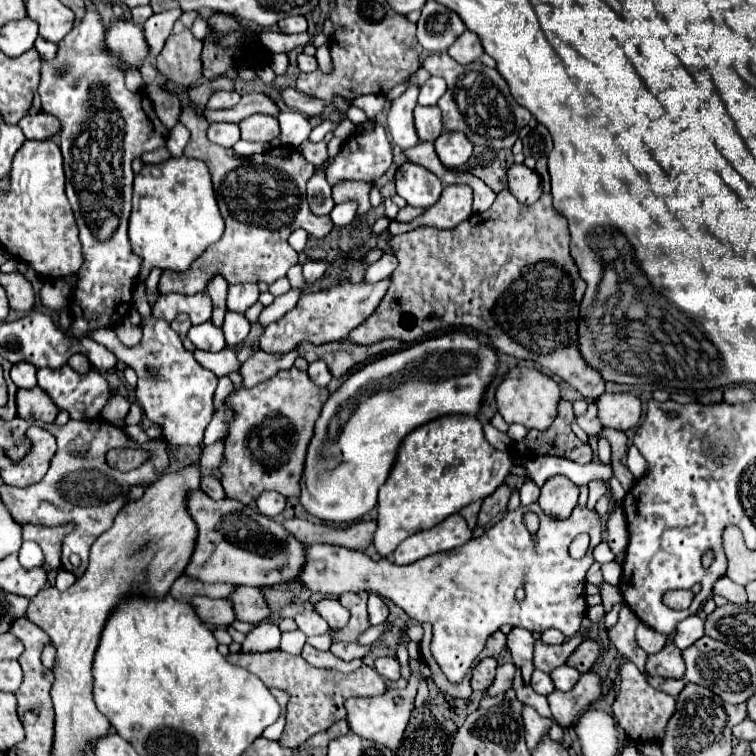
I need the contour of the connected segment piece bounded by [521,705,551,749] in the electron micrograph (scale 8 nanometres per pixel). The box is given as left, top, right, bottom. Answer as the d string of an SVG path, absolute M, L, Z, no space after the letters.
M525 705L523 707L523 725L525 725L525 739L527 739L527 747L533 749L539 739L545 735L545 731L549 731L551 727L551 719L541 717L533 707Z

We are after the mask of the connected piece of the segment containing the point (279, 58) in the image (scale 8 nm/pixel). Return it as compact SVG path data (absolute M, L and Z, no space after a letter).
M285 53L273 54L271 58L271 66L274 68L276 75L281 75L286 72L289 66L289 58Z

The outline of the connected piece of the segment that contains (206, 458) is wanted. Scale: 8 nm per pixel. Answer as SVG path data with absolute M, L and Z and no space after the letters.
M221 441L215 443L215 445L207 445L203 449L203 455L201 455L201 467L205 467L205 469L219 467L221 455L223 455L223 443Z

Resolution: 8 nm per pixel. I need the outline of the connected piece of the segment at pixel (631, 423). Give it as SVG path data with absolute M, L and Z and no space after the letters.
M603 393L595 403L603 427L627 431L639 423L641 401L631 393Z

